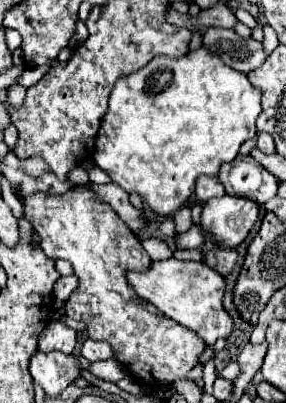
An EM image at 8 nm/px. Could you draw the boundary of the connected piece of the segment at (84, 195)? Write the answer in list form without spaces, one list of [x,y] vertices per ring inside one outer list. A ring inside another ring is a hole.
[[[74,185],[70,191],[62,195],[50,193],[34,193],[24,197],[24,219],[28,219],[40,237],[42,251],[52,259],[66,259],[72,263],[74,273],[80,279],[78,289],[70,295],[66,303],[66,317],[84,321],[88,325],[88,335],[92,339],[108,341],[114,349],[114,359],[124,363],[128,373],[134,375],[140,383],[150,387],[154,385],[170,385],[174,379],[184,379],[186,373],[198,365],[198,355],[204,351],[204,341],[194,331],[172,323],[166,315],[160,315],[156,307],[136,299],[128,281],[124,281],[124,271],[146,271],[152,263],[148,253],[142,249],[142,243],[134,233],[126,227],[126,223],[118,217],[118,213],[92,191],[90,185]]]

